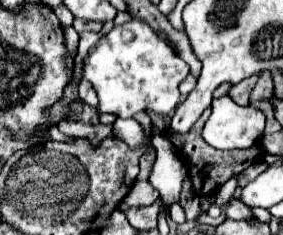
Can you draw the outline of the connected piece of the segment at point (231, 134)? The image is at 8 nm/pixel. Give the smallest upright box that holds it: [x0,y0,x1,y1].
[203,96,265,150]

